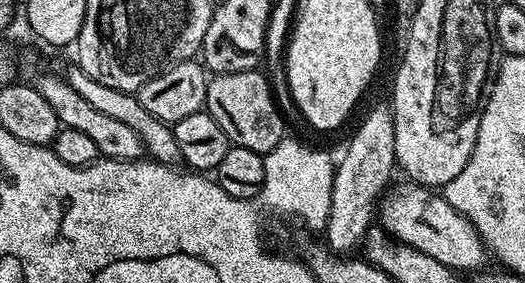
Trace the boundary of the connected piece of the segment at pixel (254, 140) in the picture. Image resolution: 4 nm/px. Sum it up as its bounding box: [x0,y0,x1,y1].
[204,70,287,156]

